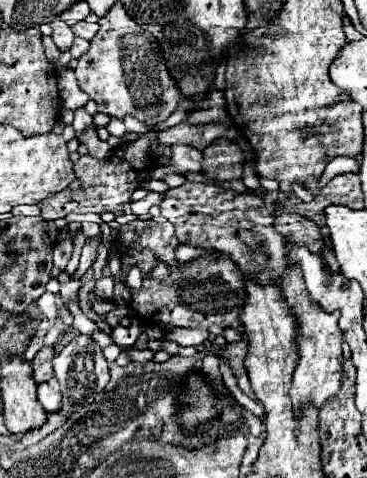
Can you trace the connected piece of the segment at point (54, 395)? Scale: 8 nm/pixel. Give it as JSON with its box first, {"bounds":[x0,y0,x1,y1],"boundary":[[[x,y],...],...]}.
{"bounds":[38,377,62,413],"boundary":[[[52,377],[50,381],[38,385],[38,401],[48,413],[58,411],[60,399],[62,399],[62,395],[60,395],[60,387],[58,387],[58,379]]]}

